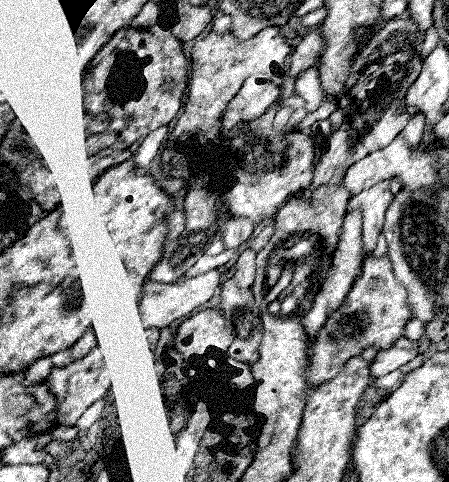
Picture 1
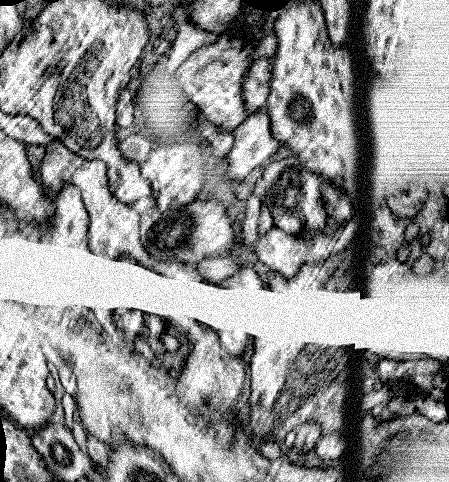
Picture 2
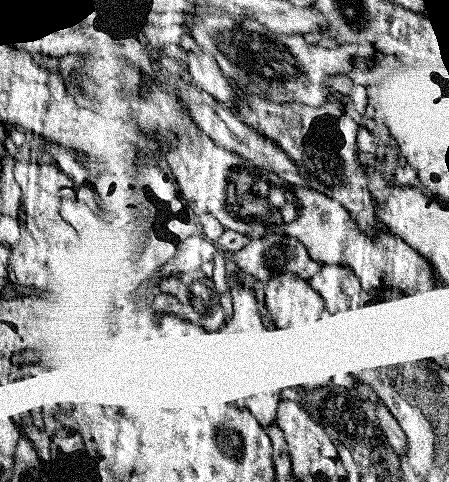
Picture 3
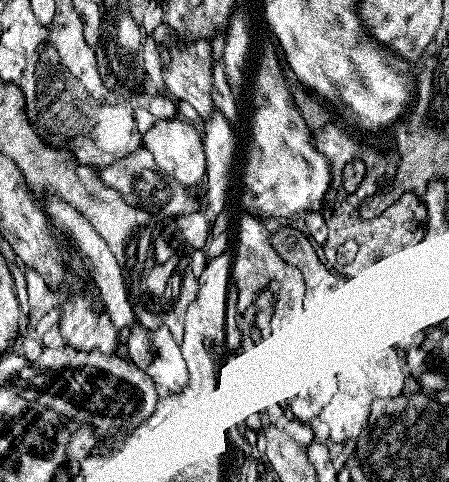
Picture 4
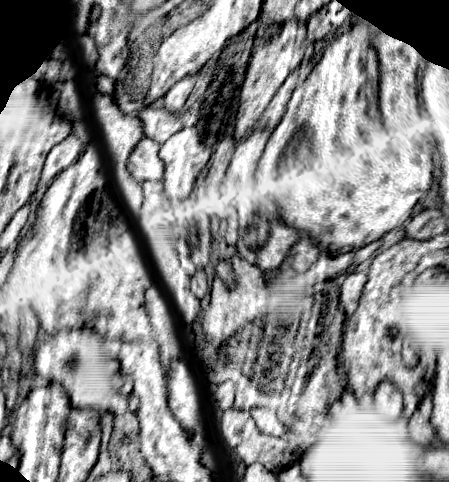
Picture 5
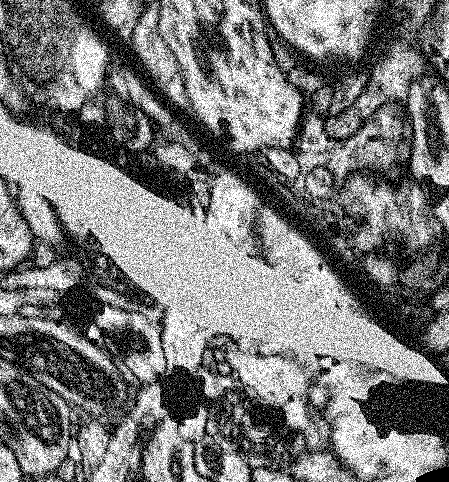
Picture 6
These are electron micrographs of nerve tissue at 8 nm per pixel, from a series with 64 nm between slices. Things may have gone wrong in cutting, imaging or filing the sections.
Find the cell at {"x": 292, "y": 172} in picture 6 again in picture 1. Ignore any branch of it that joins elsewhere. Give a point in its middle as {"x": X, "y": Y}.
{"x": 148, "y": 149}

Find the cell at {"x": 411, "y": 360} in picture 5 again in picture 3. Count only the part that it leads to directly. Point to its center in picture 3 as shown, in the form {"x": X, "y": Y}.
{"x": 25, "y": 356}

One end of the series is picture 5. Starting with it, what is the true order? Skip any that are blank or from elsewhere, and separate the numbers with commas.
5, 2, 3, 1, 4, 6

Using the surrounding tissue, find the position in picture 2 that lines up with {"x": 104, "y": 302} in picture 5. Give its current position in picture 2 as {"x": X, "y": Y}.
{"x": 151, "y": 433}

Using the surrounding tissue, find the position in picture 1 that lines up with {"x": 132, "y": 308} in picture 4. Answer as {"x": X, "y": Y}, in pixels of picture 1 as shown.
{"x": 331, "y": 275}

